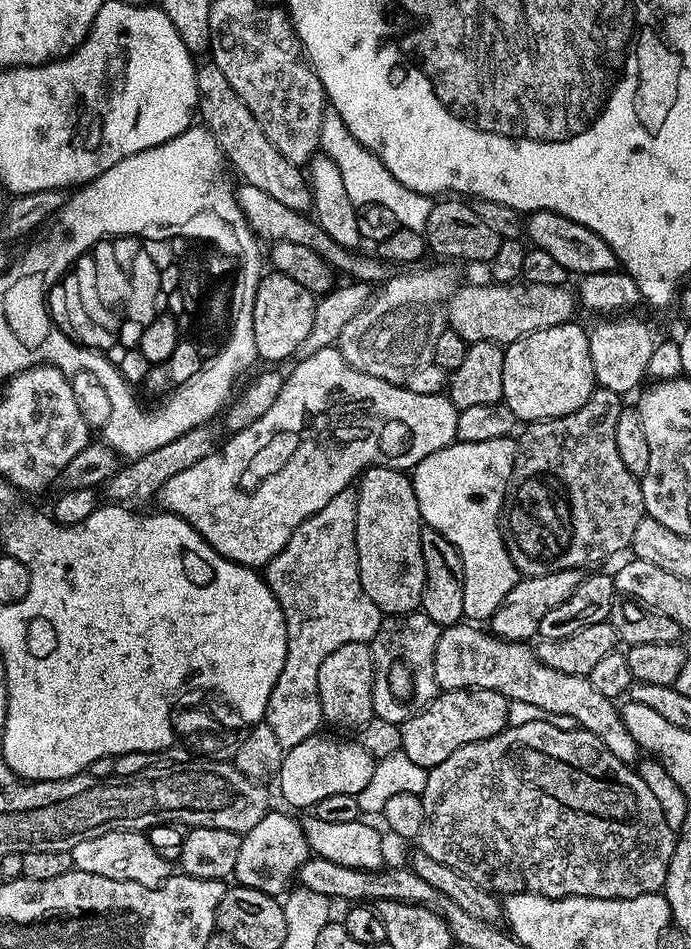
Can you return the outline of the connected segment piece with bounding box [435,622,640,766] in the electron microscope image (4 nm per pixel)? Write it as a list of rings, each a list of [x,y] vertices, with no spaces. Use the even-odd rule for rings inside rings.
[[[470,622],[452,624],[441,629],[435,646],[435,680],[443,691],[454,689],[488,689],[499,692],[511,701],[522,701],[553,714],[576,718],[583,731],[594,733],[608,750],[627,765],[640,758],[639,744],[634,742],[622,722],[615,701],[595,689],[586,676],[562,674],[537,658],[535,649],[525,641],[503,640],[482,632]]]

